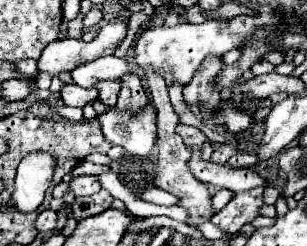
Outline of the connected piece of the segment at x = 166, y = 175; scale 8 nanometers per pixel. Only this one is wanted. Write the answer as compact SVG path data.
M145 71L145 79L147 79L147 87L149 87L149 97L151 97L151 103L153 107L157 109L157 135L159 135L159 161L157 161L157 175L155 175L155 187L175 195L179 199L177 205L181 205L191 221L189 225L191 227L197 227L201 225L203 221L209 221L215 211L213 211L213 205L211 205L211 193L207 189L205 183L201 183L195 175L191 175L189 171L189 159L191 159L191 151L185 147L183 139L175 133L175 125L179 121L177 113L173 111L171 103L169 103L169 93L167 93L167 85L165 81L157 75L157 73L151 73L151 71Z

